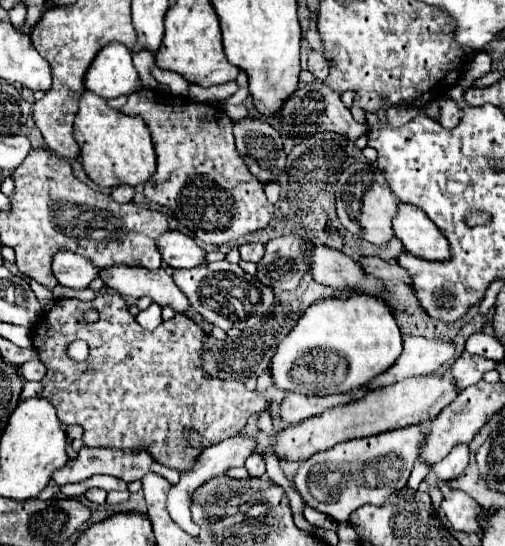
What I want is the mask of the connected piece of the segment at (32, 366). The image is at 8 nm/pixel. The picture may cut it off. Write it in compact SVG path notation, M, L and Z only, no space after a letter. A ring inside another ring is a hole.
M31 360L31 362L25 362L21 366L21 376L25 380L43 380L45 376L45 366L39 362L39 360Z

